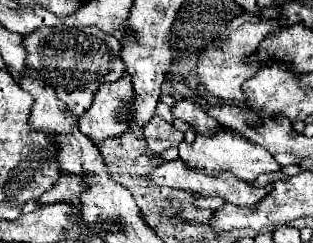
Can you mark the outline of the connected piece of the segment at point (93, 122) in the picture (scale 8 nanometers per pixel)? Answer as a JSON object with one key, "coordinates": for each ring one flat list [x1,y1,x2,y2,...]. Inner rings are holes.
{"coordinates":[[123,74,117,82,101,84,93,106,81,116,79,130,89,136,95,144,109,136,119,136,129,128,127,104,133,102,135,92,131,84,131,76]]}

